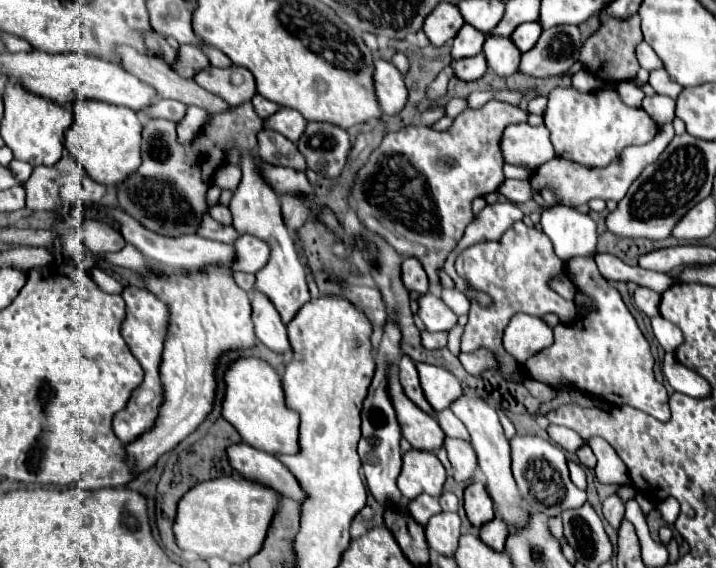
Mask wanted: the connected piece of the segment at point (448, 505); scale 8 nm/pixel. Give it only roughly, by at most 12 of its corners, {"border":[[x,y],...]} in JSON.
{"border":[[444,491],[438,497],[444,511],[458,511],[454,493]]}

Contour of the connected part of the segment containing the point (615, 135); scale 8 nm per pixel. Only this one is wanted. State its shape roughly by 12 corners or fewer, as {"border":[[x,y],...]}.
{"border":[[554,87],[558,157],[608,167],[658,125],[616,91]]}

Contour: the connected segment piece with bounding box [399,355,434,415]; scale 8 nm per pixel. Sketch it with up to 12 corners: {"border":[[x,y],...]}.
{"border":[[410,357],[399,363],[399,380],[405,394],[424,413],[434,409],[422,395],[418,373]]}

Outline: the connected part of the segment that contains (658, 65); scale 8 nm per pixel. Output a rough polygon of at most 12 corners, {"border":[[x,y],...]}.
{"border":[[646,41],[636,49],[646,71],[664,69],[662,59]]}

